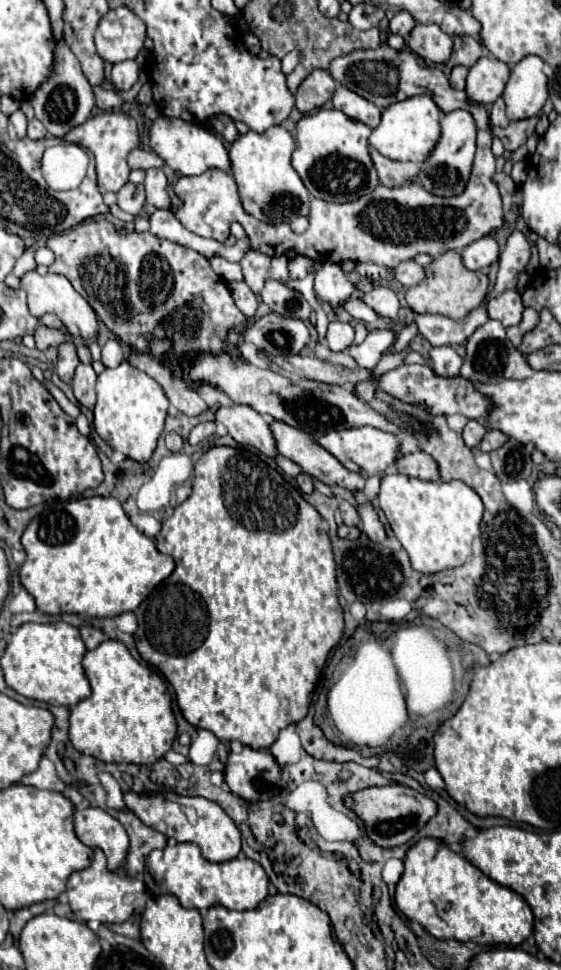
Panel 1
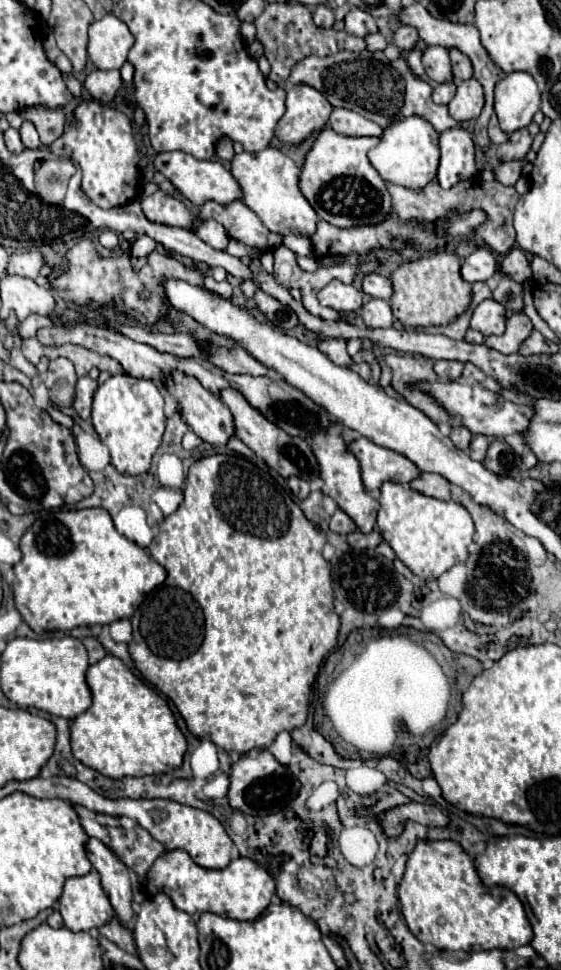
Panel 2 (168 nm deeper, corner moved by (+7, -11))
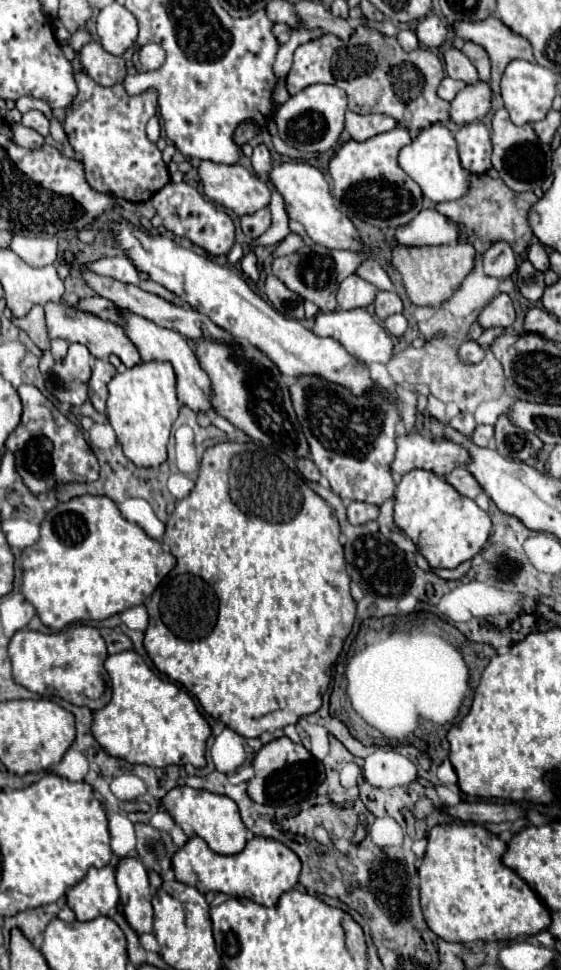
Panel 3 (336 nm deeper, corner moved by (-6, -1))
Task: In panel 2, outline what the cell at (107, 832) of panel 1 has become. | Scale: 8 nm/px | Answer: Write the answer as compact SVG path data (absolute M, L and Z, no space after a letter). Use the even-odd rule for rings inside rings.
M89 838L87 858L101 876L103 890L111 900L115 916L119 918L121 926L127 928L133 918L133 908L131 908L133 894L131 894L131 882L129 882L129 868L97 838Z

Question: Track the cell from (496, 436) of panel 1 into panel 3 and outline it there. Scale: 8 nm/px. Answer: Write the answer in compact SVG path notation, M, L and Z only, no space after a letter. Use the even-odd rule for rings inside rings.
M476 426L474 434L472 434L472 440L478 444L478 446L488 446L488 442L494 438L494 426Z

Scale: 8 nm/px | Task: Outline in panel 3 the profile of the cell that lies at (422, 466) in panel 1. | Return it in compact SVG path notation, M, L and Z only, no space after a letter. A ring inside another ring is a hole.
M456 466L456 470L444 476L444 480L452 484L462 496L468 496L468 498L476 498L476 494L482 490L480 484L474 480L474 476L464 466Z

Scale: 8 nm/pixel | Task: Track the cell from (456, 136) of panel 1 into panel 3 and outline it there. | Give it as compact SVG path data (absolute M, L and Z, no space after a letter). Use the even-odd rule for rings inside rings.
M482 122L460 126L456 132L456 142L458 142L458 154L464 170L472 174L482 174L492 168L490 132Z

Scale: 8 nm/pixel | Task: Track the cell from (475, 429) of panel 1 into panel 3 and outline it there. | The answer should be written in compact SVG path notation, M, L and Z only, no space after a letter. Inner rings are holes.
M462 412L460 416L456 416L456 418L452 418L450 422L448 422L452 428L456 428L458 432L462 432L464 436L472 436L472 430L476 428L476 420L474 420L474 416L472 414L466 414L466 412Z

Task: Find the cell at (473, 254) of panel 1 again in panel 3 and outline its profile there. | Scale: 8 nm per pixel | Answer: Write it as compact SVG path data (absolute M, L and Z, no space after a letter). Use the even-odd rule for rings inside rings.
M494 242L484 254L484 272L494 278L506 278L516 270L516 258L506 242Z

